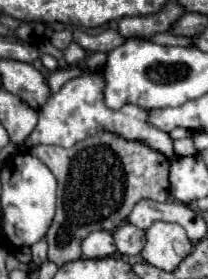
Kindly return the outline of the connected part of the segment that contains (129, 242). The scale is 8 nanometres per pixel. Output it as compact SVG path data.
M123 222L115 232L115 246L117 246L117 252L121 254L127 254L127 256L135 256L143 250L145 246L145 230L129 224L129 222Z

